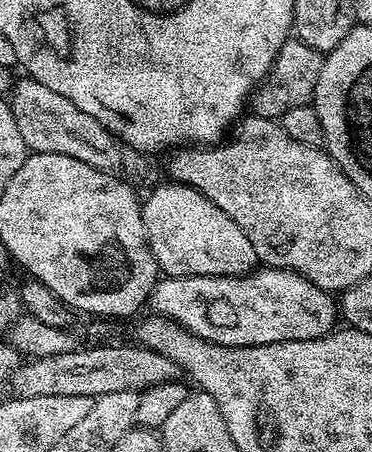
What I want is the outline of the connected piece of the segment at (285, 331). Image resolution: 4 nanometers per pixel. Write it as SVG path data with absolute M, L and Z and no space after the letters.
M274 266L255 268L241 278L220 276L184 276L183 278L159 277L150 293L148 306L153 313L179 322L188 332L218 346L259 346L288 340L323 338L335 329L336 302L329 293L312 284L295 270L277 270Z

